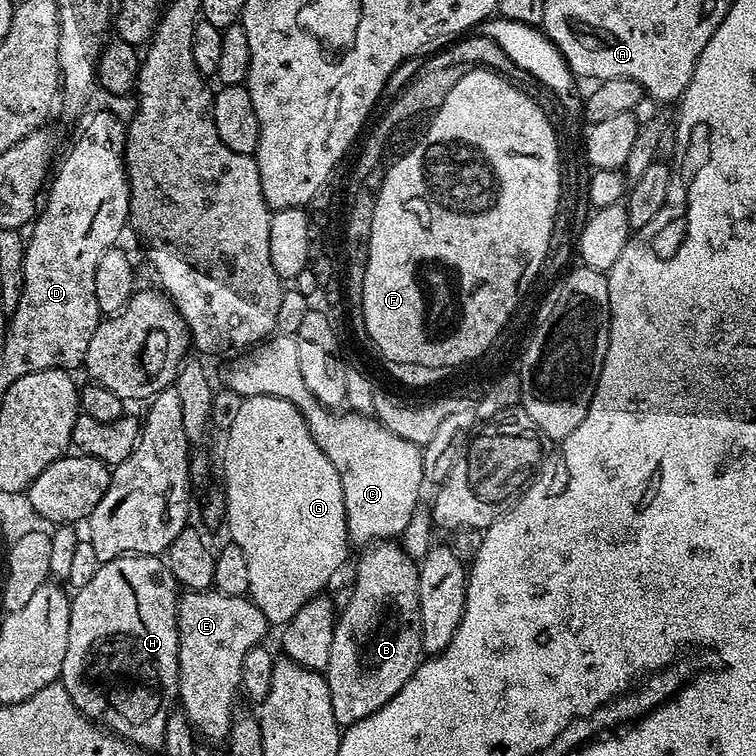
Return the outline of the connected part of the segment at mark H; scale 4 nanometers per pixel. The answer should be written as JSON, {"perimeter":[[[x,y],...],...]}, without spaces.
{"perimeter":[[[119,556],[101,564],[94,578],[75,589],[70,600],[70,638],[66,642],[66,658],[62,658],[59,683],[87,720],[141,750],[163,749],[166,722],[178,704],[177,599],[177,582],[160,556]]]}

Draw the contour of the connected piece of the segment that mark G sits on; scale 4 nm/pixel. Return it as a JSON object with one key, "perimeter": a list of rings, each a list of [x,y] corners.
{"perimeter":[[[273,396],[243,397],[238,406],[238,414],[235,416],[234,422],[230,422],[225,436],[228,437],[224,440],[223,523],[228,524],[228,532],[232,535],[229,536],[231,543],[236,544],[238,550],[242,550],[242,554],[246,558],[246,566],[250,573],[248,596],[252,603],[268,619],[269,625],[276,626],[276,624],[280,624],[279,626],[286,626],[292,621],[294,614],[298,614],[298,610],[302,610],[302,606],[311,596],[321,595],[327,589],[324,587],[331,582],[332,575],[343,566],[344,559],[348,556],[350,541],[348,538],[348,523],[346,522],[346,502],[342,494],[342,478],[338,478],[338,470],[334,466],[334,462],[330,462],[330,458],[326,458],[326,454],[322,454],[318,442],[314,442],[314,438],[310,434],[300,411],[282,398],[274,398]]]}

